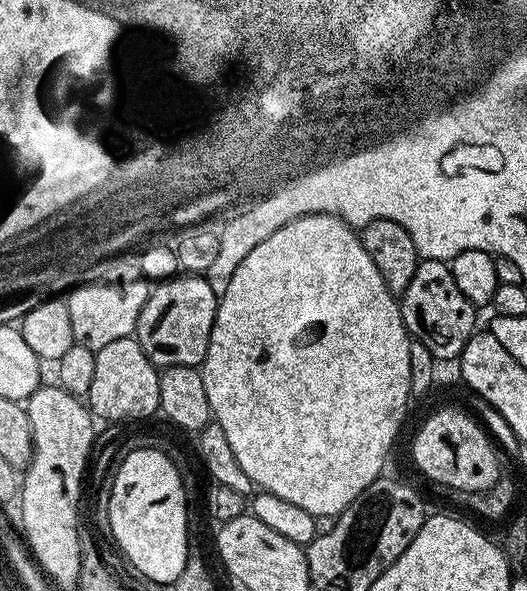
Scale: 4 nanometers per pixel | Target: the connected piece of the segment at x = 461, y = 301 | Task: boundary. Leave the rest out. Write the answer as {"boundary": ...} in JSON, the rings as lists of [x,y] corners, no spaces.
{"boundary":[[[421,259],[414,278],[410,280],[410,286],[406,286],[399,302],[408,335],[415,343],[426,346],[426,350],[430,350],[437,361],[455,361],[459,358],[477,327],[478,308],[468,301],[462,290],[458,290],[458,282],[454,282],[451,267],[445,261]]]}

